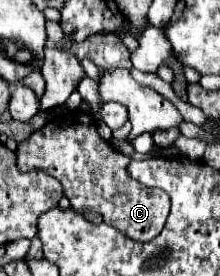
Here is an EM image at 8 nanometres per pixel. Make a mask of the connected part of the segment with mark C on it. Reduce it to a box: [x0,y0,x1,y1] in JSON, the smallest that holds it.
[17,112,169,242]

